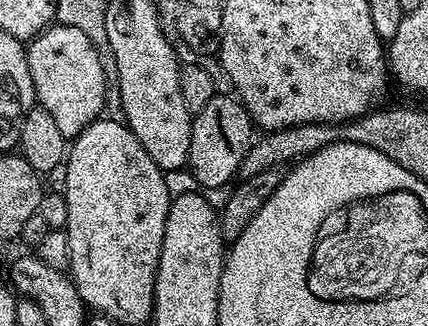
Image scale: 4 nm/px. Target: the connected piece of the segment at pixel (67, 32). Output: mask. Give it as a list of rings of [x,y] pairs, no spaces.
[[[53,24],[33,37],[26,45],[28,66],[39,108],[54,118],[58,131],[66,139],[80,132],[105,112],[104,97],[110,92],[110,81],[104,78],[101,50],[78,27]]]

